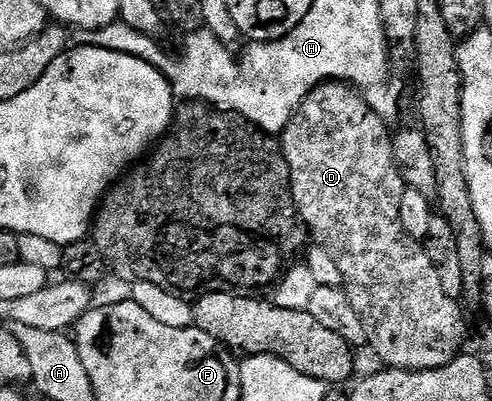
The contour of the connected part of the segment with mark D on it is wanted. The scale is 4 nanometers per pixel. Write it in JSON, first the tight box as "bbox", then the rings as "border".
{"bbox":[279,81,467,370],"border":[[[325,81],[322,85],[314,87],[306,95],[303,103],[295,111],[295,115],[287,123],[285,130],[279,134],[279,140],[283,155],[287,159],[287,167],[291,171],[293,198],[298,211],[301,213],[301,219],[305,223],[308,236],[316,244],[321,245],[323,251],[327,251],[327,255],[331,255],[331,259],[335,259],[335,264],[337,264],[341,272],[342,282],[347,286],[351,305],[354,307],[356,314],[359,315],[360,322],[363,323],[363,330],[366,332],[366,346],[371,347],[381,361],[379,363],[386,368],[435,370],[446,366],[447,363],[460,356],[464,348],[462,345],[467,339],[465,313],[457,306],[460,305],[458,298],[447,295],[447,291],[443,291],[443,283],[439,280],[439,271],[435,271],[435,263],[431,263],[424,244],[411,239],[411,235],[407,235],[407,231],[403,231],[403,223],[399,219],[399,203],[403,203],[403,191],[407,186],[395,159],[395,151],[393,150],[394,134],[389,133],[389,129],[385,125],[388,125],[386,118],[380,117],[352,85],[346,85],[343,81]]]}

